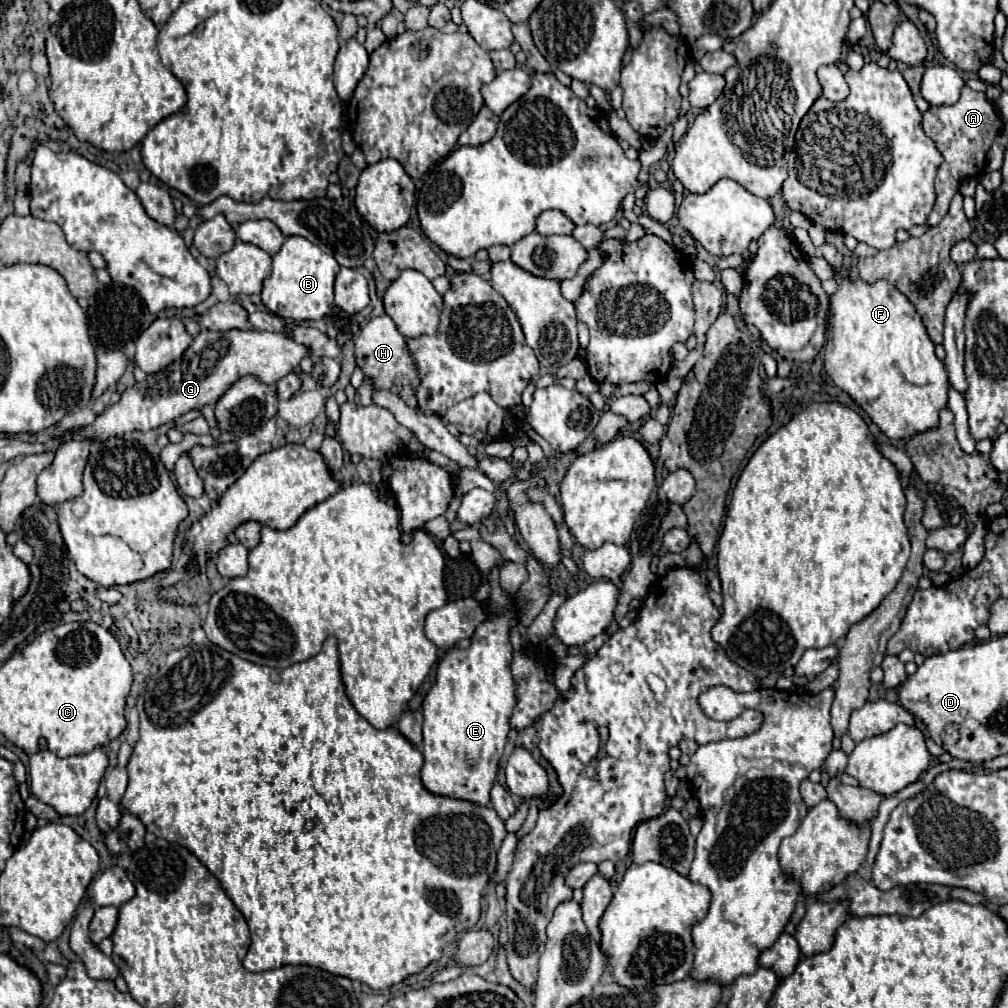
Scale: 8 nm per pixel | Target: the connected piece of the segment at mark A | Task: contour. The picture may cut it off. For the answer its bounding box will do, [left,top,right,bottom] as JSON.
[922,88,1002,226]

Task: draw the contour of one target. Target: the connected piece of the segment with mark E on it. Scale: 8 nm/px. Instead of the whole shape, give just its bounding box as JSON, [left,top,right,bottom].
[422,610,516,806]

